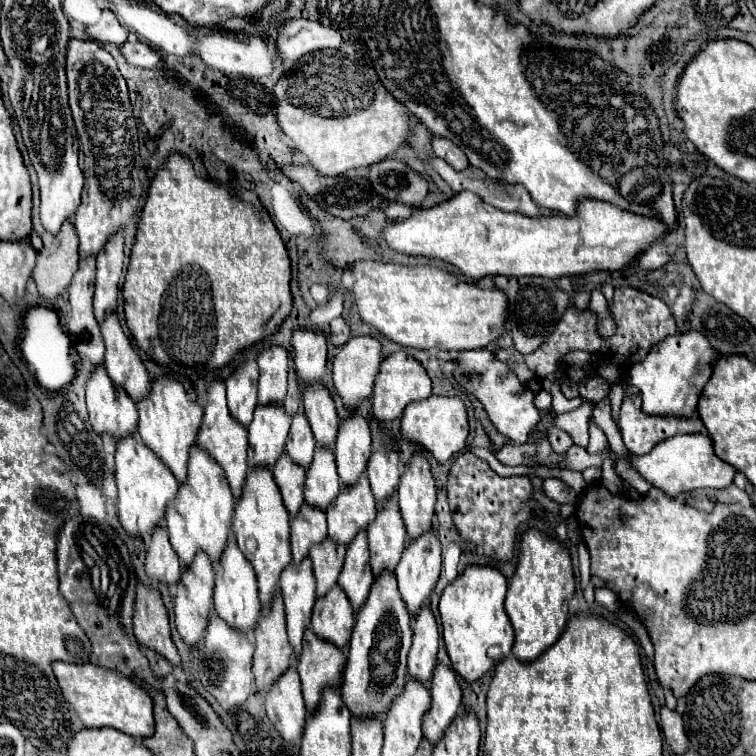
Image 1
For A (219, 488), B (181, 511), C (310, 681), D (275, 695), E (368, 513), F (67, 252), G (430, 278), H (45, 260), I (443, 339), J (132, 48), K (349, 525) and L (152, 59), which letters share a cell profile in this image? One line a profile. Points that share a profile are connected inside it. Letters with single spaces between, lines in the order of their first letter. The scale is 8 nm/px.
A B
C
D
E K
F H
G I
J L

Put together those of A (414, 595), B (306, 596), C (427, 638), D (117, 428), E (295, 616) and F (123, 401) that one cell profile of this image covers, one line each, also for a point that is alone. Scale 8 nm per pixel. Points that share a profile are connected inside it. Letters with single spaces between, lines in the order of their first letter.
A
B E
C
D F

